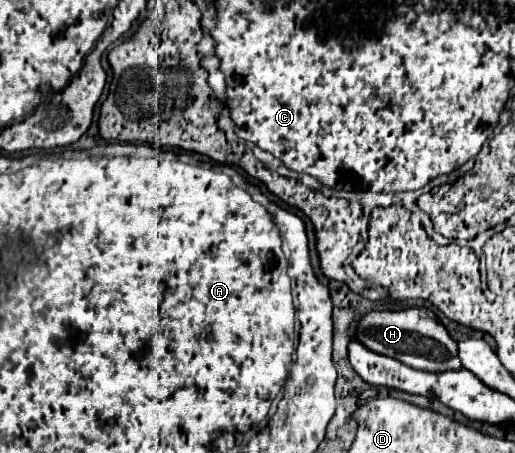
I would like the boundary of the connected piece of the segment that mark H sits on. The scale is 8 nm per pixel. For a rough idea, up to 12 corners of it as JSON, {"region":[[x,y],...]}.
{"region":[[429,308],[373,310],[355,338],[427,372],[459,370]]}

